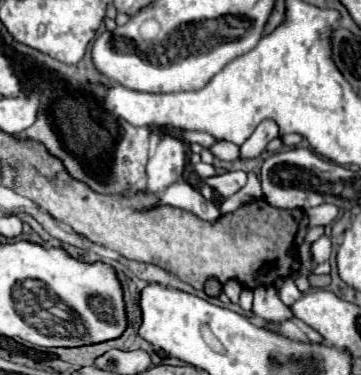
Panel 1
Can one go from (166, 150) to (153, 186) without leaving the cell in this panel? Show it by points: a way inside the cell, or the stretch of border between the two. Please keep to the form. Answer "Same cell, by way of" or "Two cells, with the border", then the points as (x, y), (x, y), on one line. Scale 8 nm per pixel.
Same cell, by way of (154, 166)

